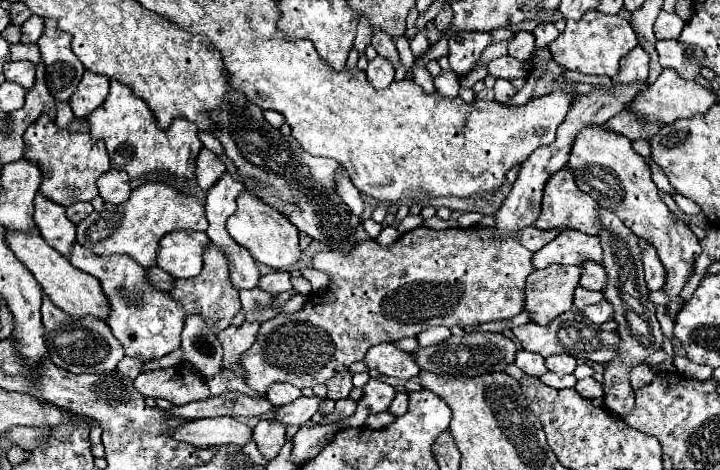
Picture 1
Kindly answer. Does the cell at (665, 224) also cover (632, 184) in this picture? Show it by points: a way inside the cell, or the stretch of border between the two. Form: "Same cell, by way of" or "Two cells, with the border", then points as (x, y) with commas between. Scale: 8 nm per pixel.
Same cell, by way of (630, 199)

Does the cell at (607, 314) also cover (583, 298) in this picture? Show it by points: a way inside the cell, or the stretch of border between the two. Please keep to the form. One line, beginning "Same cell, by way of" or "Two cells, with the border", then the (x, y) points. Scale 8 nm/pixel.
Two cells, with the border (581, 311), (585, 309), (585, 306), (598, 304), (601, 300), (604, 299)

